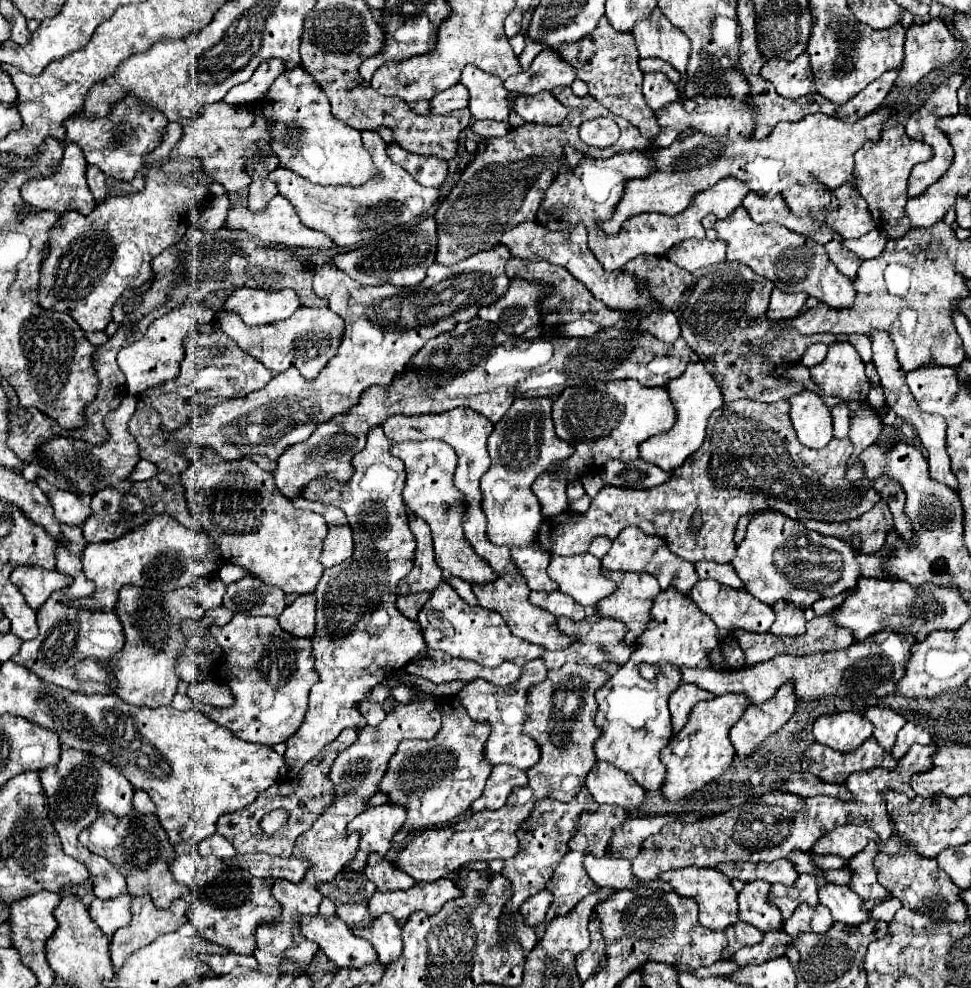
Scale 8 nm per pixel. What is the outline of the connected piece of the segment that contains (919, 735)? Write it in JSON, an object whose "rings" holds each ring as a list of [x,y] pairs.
{"rings":[[[907,723],[907,725],[899,731],[899,735],[897,735],[897,741],[895,741],[895,747],[891,749],[891,755],[893,755],[895,759],[901,759],[901,757],[911,749],[911,745],[915,745],[915,743],[919,743],[919,745],[929,745],[929,743],[931,743],[931,737],[929,737],[929,733],[927,733],[923,727],[913,725],[913,723]]]}

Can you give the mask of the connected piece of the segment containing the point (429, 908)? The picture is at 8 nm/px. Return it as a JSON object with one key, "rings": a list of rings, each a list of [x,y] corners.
{"rings":[[[439,879],[433,883],[417,883],[407,891],[377,891],[369,899],[369,909],[373,917],[381,913],[391,913],[397,921],[405,921],[415,911],[425,911],[427,915],[439,913],[439,909],[455,899],[461,897],[463,891],[451,879]]]}

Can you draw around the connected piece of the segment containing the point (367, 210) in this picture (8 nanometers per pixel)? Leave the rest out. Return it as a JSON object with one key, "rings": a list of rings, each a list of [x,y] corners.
{"rings":[[[367,131],[361,133],[361,139],[365,149],[373,151],[371,155],[375,157],[375,165],[381,169],[381,179],[369,181],[361,187],[319,187],[283,167],[277,167],[269,175],[269,179],[279,187],[279,193],[293,203],[299,219],[307,227],[323,231],[335,241],[335,245],[347,249],[361,245],[363,241],[377,239],[383,231],[389,229],[389,225],[411,223],[439,201],[439,189],[419,185],[407,171],[403,171],[387,157],[387,143],[379,133]]]}

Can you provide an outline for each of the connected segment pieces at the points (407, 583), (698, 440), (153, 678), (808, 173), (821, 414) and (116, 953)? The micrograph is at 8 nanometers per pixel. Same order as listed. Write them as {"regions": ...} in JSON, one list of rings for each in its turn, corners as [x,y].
{"regions":[[[[411,513],[409,527],[415,535],[415,541],[417,541],[415,567],[411,569],[411,573],[407,577],[403,577],[403,581],[399,581],[399,593],[433,591],[443,583],[443,571],[439,567],[435,567],[429,525],[421,517],[415,517]]],[[[701,363],[689,365],[685,369],[685,373],[673,381],[667,383],[667,393],[671,397],[671,403],[675,407],[677,413],[677,421],[673,425],[671,431],[667,433],[659,433],[655,437],[645,439],[639,445],[639,457],[647,463],[653,463],[657,467],[661,467],[663,471],[673,471],[677,469],[693,451],[697,451],[703,445],[705,439],[705,427],[707,427],[707,419],[709,415],[723,407],[723,395],[719,385],[713,381],[713,377],[703,369]]],[[[217,573],[199,577],[191,585],[175,589],[171,593],[157,593],[133,585],[123,587],[119,593],[119,603],[115,605],[115,613],[123,625],[125,647],[121,649],[119,655],[111,657],[109,667],[103,667],[95,659],[83,660],[83,663],[75,667],[75,677],[81,681],[111,683],[108,674],[111,671],[119,681],[119,689],[115,693],[125,703],[149,709],[169,705],[179,685],[175,661],[179,659],[179,655],[187,651],[187,637],[181,629],[181,623],[183,619],[201,619],[207,609],[221,607],[225,587],[227,585],[219,579]]],[[[879,107],[871,111],[867,117],[849,123],[827,117],[825,113],[815,113],[811,117],[803,117],[797,123],[777,123],[771,135],[763,141],[735,141],[729,145],[709,141],[703,133],[695,133],[685,141],[673,141],[671,147],[659,149],[655,155],[657,171],[645,179],[627,181],[625,195],[619,201],[613,217],[599,227],[607,235],[617,235],[623,221],[639,213],[665,213],[675,215],[681,213],[693,199],[695,193],[713,187],[723,177],[737,177],[745,181],[745,185],[763,195],[775,197],[783,193],[793,183],[807,183],[811,179],[821,179],[829,189],[837,189],[839,185],[855,185],[853,175],[853,153],[863,147],[865,141],[879,141],[885,123],[891,119],[893,107]]],[[[803,391],[789,399],[791,421],[805,447],[821,449],[833,439],[833,417],[821,395]]],[[[137,897],[137,899],[133,899],[131,909],[133,909],[133,919],[131,919],[131,923],[129,923],[127,927],[121,927],[121,929],[115,933],[113,941],[111,941],[111,961],[113,961],[115,971],[119,971],[119,969],[123,967],[125,959],[127,959],[133,951],[137,951],[139,947],[145,947],[147,943],[151,943],[151,941],[157,939],[159,935],[177,931],[183,923],[187,923],[187,909],[189,909],[189,905],[185,903],[185,899],[177,899],[177,901],[171,903],[171,907],[169,907],[167,911],[163,911],[163,909],[157,909],[157,907],[153,905],[151,897]]]]}

